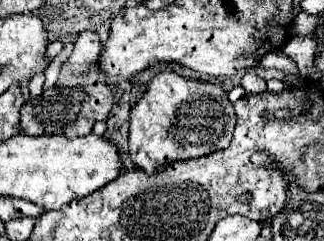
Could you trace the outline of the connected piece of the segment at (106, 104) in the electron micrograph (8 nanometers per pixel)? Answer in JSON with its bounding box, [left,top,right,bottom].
[56,31,112,137]

